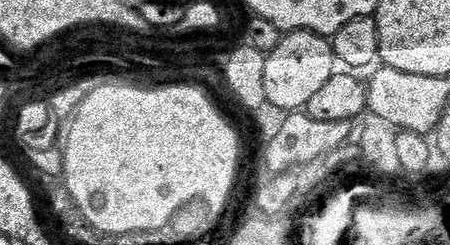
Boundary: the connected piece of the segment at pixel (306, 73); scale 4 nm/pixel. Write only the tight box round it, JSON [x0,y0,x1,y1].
[265,31,337,113]

